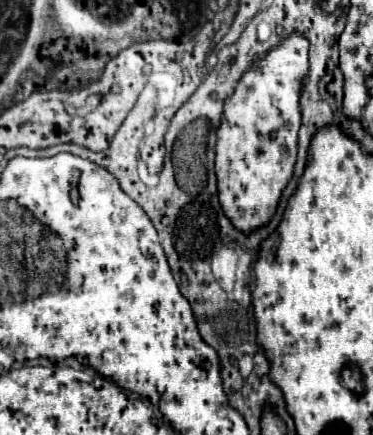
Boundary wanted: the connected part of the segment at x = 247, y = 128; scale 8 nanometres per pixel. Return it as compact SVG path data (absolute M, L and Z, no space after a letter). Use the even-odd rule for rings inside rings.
M295 30L265 56L257 58L237 82L233 94L225 98L215 146L217 192L223 212L243 232L251 232L269 222L283 188L293 176L297 130L301 126L299 98L307 72L309 40L303 32Z

